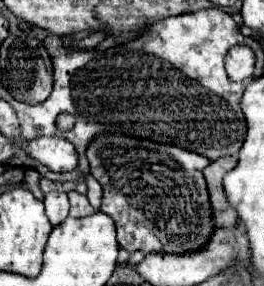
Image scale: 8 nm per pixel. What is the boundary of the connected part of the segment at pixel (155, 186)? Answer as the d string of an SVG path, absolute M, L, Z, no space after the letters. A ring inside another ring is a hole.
M99 134L87 146L87 158L91 164L93 178L103 188L101 212L111 216L117 226L117 244L127 252L141 250L145 254L191 254L201 250L211 234L215 232L213 208L209 202L203 168L211 162L209 158L177 148L173 144L159 144L153 140L131 138L125 134Z

